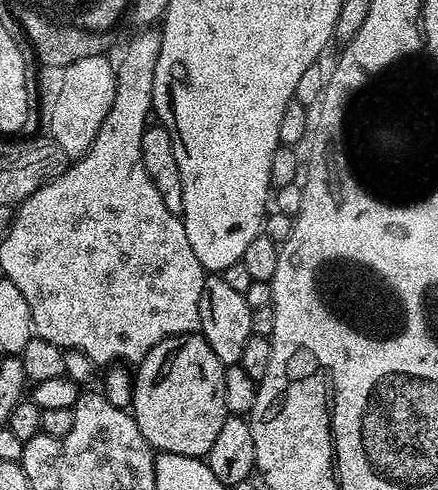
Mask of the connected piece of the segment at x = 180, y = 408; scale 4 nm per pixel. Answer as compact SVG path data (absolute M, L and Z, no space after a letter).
M199 333L171 335L158 341L158 345L146 353L134 371L130 414L136 420L138 429L142 429L142 437L146 437L153 449L185 455L191 459L207 456L210 445L214 445L218 432L222 430L222 421L226 421L230 414L226 405L225 370L226 365L218 361L214 349L210 349L210 345Z

